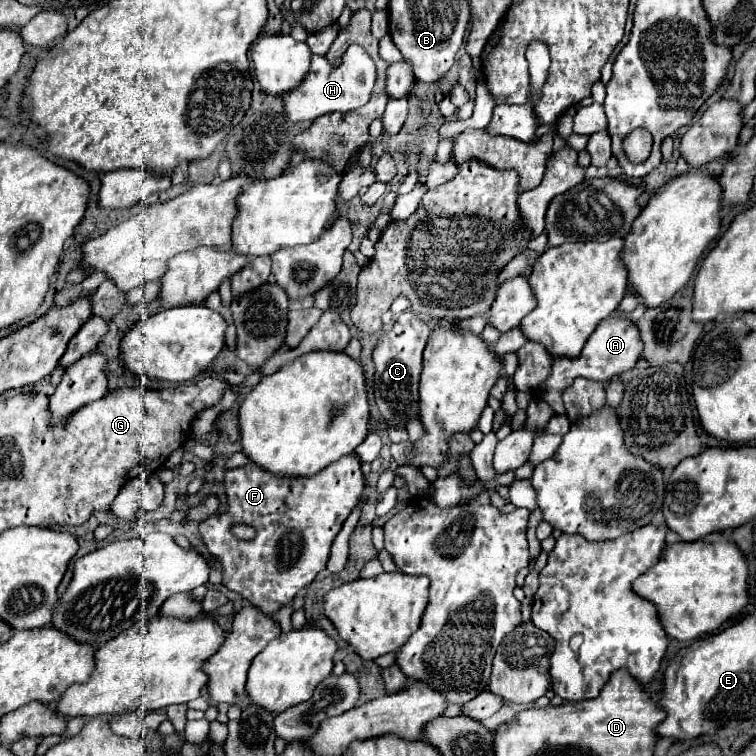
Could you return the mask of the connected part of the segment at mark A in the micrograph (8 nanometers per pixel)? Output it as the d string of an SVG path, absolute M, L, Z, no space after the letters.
M611 314L609 318L605 318L595 332L589 336L589 340L585 342L579 358L555 358L551 364L551 374L549 378L535 390L535 398L547 402L555 414L565 414L565 406L561 400L561 394L567 386L571 386L571 382L575 378L587 378L587 380L595 380L595 382L609 382L615 376L631 370L637 360L641 358L643 352L643 342L639 340L639 330L637 326L629 320L629 318L621 318L617 314Z

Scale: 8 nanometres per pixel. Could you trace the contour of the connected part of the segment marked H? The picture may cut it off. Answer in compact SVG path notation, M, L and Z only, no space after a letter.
M351 46L343 56L341 66L337 68L331 66L325 56L311 56L311 70L307 72L307 78L295 90L289 90L285 96L281 96L283 112L293 122L315 120L329 112L349 112L363 106L369 100L373 86L375 64L361 46Z

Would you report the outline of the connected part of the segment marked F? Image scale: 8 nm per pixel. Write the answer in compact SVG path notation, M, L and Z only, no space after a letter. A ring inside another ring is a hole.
M355 454L343 456L341 460L329 464L327 468L309 478L279 478L249 462L243 468L229 470L225 474L223 490L227 500L217 514L209 516L199 524L199 532L211 556L215 556L223 566L223 584L229 590L239 592L249 604L259 608L263 614L275 614L279 608L283 608L295 598L297 590L311 584L315 576L325 568L331 544L337 532L341 530L345 518L359 504L363 488L365 478L361 472L361 462ZM237 522L253 526L257 532L255 540L237 540L231 534L231 526Z

